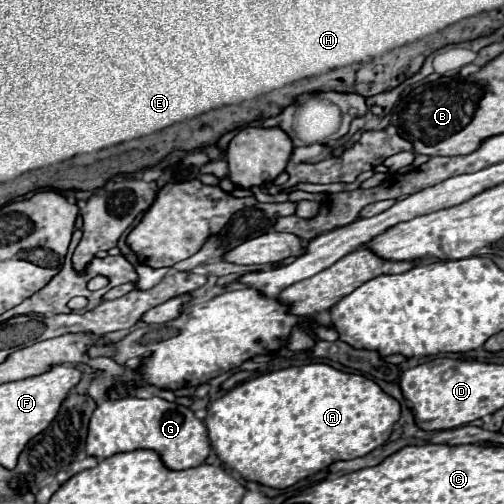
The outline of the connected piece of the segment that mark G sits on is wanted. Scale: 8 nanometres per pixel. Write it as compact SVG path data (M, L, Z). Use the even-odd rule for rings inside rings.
M123 397L117 401L101 401L93 411L87 435L87 455L97 459L107 459L117 453L135 451L135 449L153 449L161 455L163 463L169 469L189 469L205 463L211 445L207 437L207 427L189 407L169 403L161 397L139 399L139 397Z

